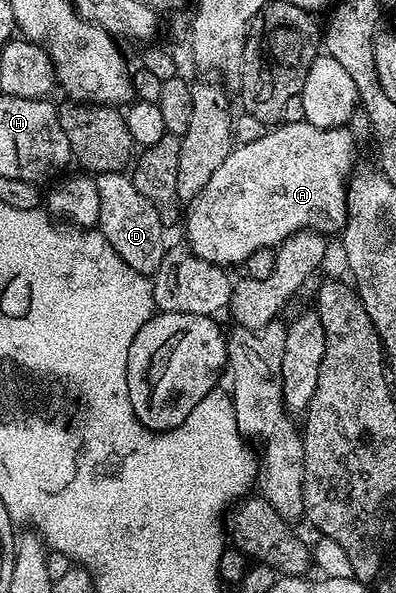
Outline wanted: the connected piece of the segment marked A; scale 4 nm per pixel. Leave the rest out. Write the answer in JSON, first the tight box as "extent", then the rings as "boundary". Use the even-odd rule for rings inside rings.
{"extent":[183,122,358,265],"boundary":[[[282,122],[280,125],[274,126],[272,129],[269,129],[266,134],[259,139],[259,141],[254,141],[250,144],[243,144],[234,146],[233,150],[230,151],[229,156],[223,161],[223,165],[219,165],[219,169],[215,169],[215,173],[211,173],[211,181],[207,181],[207,185],[203,185],[203,193],[199,193],[196,199],[192,200],[188,204],[189,212],[184,212],[183,221],[185,217],[185,235],[189,238],[189,247],[188,250],[192,254],[197,255],[203,261],[211,261],[212,263],[219,263],[222,265],[230,265],[229,263],[241,263],[244,259],[249,259],[252,257],[256,251],[261,251],[264,247],[270,247],[270,249],[276,248],[280,243],[282,243],[287,237],[291,237],[295,233],[300,231],[319,231],[322,233],[330,233],[329,231],[335,231],[335,233],[340,232],[345,225],[346,215],[348,213],[348,206],[345,204],[345,195],[346,187],[349,184],[350,175],[353,173],[355,164],[358,162],[357,158],[357,143],[353,140],[353,135],[349,132],[350,128],[348,126],[343,127],[333,127],[333,128],[316,128],[315,125],[311,125],[307,122],[304,123],[286,123]]]}

